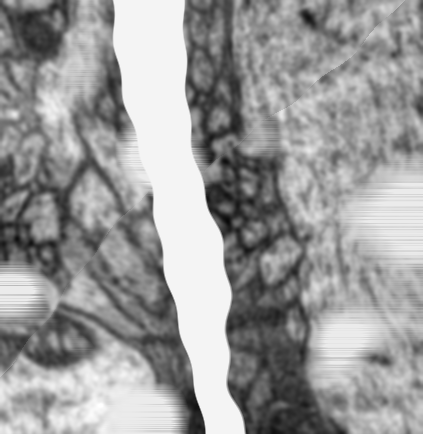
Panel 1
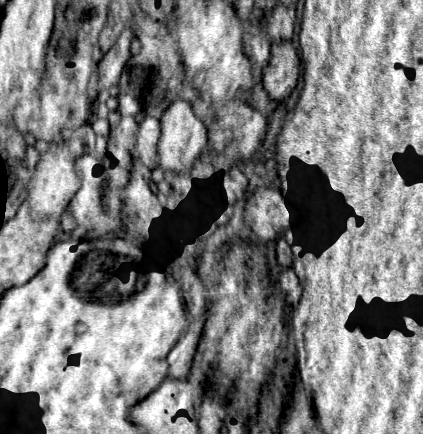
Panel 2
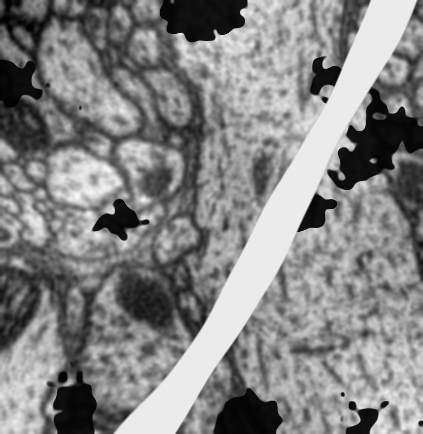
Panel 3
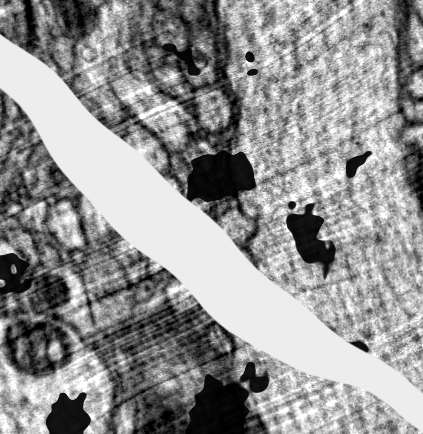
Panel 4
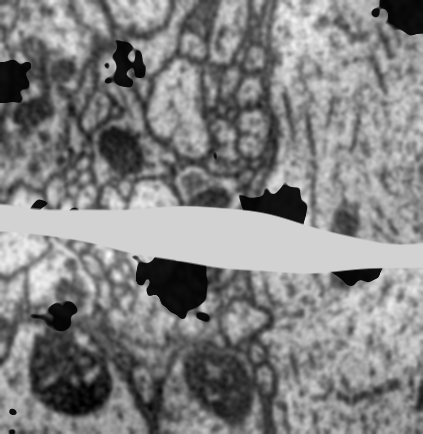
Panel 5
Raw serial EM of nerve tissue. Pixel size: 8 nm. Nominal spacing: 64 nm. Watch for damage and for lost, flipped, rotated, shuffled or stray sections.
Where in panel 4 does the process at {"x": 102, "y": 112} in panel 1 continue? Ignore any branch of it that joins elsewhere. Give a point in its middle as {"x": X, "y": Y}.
{"x": 140, "y": 63}

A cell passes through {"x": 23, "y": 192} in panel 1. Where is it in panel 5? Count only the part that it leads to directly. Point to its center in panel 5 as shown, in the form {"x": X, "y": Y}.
{"x": 110, "y": 198}

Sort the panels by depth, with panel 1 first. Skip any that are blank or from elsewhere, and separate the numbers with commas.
1, 4, 2, 3, 5

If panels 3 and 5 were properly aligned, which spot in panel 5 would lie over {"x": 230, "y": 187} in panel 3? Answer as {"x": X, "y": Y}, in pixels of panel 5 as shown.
{"x": 298, "y": 278}

